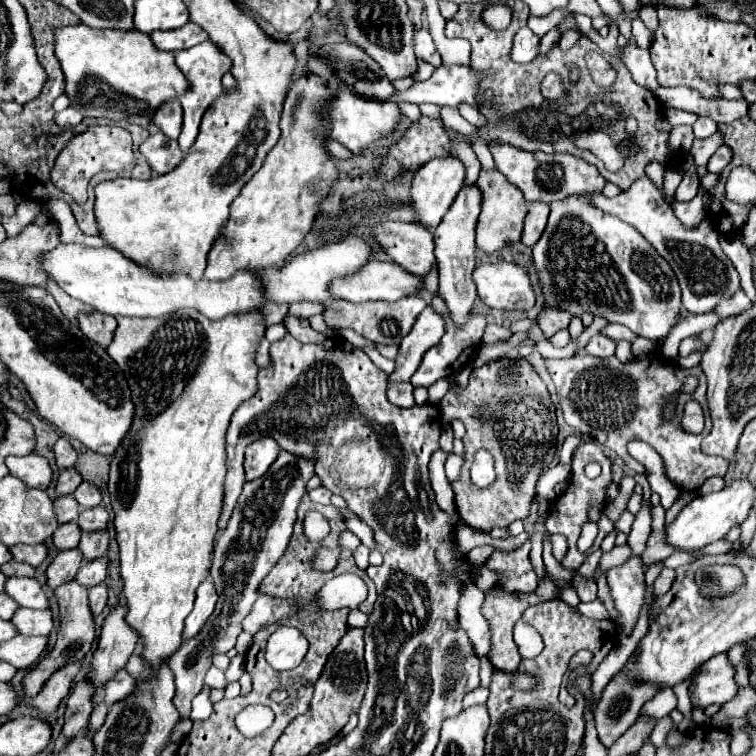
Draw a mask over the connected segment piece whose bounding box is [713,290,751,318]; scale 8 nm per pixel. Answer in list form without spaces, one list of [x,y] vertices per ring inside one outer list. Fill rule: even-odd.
[[[741,290],[741,292],[735,292],[735,296],[731,296],[731,298],[727,298],[727,300],[721,300],[719,302],[719,308],[715,308],[713,312],[715,314],[719,314],[721,318],[727,318],[727,316],[735,316],[735,314],[739,314],[741,310],[745,310],[745,308],[749,308],[751,306],[751,300],[745,296],[745,292]]]

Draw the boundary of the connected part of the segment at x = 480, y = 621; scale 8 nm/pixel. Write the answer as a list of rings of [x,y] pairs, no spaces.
[[[471,581],[465,582],[463,596],[459,600],[459,620],[467,630],[471,642],[475,644],[475,652],[479,656],[489,656],[491,652],[491,628],[487,618],[481,614],[481,604],[485,594]]]

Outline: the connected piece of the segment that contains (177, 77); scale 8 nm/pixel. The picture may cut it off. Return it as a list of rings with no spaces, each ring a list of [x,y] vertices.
[[[85,24],[55,30],[55,56],[65,74],[65,94],[83,118],[127,120],[147,128],[155,108],[187,92],[187,78],[179,72],[171,52],[157,50],[139,30],[97,30]]]

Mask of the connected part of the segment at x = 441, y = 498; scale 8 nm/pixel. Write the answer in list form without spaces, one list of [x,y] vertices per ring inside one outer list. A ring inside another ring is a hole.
[[[437,450],[437,452],[431,456],[429,480],[431,480],[431,487],[435,494],[435,502],[437,502],[441,510],[447,513],[449,522],[453,525],[457,525],[459,516],[455,508],[453,488],[451,488],[451,484],[447,482],[445,470],[443,470],[445,460],[447,460],[447,454],[445,454],[443,450]]]

